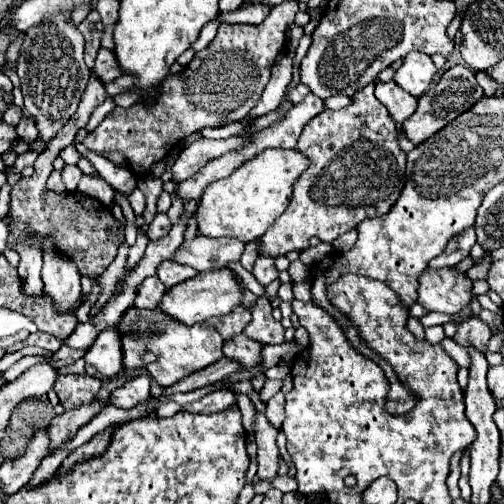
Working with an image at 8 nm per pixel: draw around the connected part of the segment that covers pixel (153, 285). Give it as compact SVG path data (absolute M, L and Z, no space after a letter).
M150 276L146 280L142 280L142 284L136 290L136 298L134 298L134 306L136 308L156 308L158 300L162 300L166 292L166 286L160 282L158 276Z

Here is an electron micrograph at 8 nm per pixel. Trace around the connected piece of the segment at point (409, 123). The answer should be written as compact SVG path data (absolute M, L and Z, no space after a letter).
M454 66L448 72L444 72L444 76L440 78L440 82L436 82L434 90L430 90L428 94L424 94L418 100L418 108L416 112L402 124L402 130L406 134L406 138L412 144L422 144L424 140L428 140L430 136L434 136L438 130L442 130L448 122L452 122L456 116L460 116L462 112L470 110L478 100L482 100L484 92L480 88L480 84L476 82L476 76L472 70L464 68L464 66Z

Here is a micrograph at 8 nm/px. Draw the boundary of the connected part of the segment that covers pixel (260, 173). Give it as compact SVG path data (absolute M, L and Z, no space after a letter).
M276 148L258 154L254 160L238 168L232 176L216 180L204 190L200 198L196 210L198 234L208 238L238 238L242 242L260 238L288 208L292 184L306 170L306 164L310 164L310 160L306 160L306 156L302 156L300 152Z

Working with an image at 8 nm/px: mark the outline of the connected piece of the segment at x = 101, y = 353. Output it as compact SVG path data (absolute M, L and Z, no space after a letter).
M118 326L104 328L86 352L84 360L96 366L102 376L116 376L122 370L122 334Z

